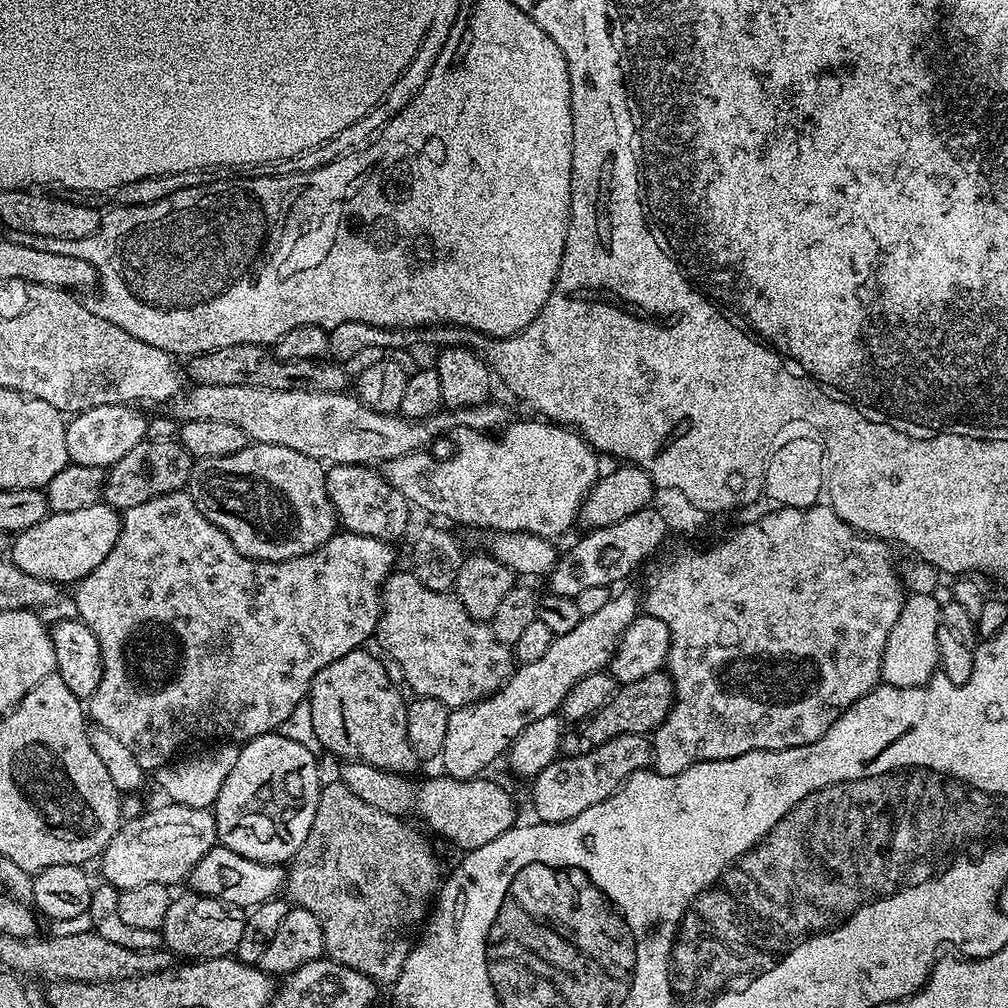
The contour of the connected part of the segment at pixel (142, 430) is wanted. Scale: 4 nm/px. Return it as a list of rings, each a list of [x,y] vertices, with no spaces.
[[[107,404],[106,406],[92,407],[90,410],[77,413],[65,425],[66,450],[71,463],[82,466],[98,466],[102,469],[112,467],[119,458],[124,458],[142,439],[147,437],[148,420],[135,407],[123,404]]]

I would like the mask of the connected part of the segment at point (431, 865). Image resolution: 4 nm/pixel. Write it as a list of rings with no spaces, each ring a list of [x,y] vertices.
[[[339,782],[325,783],[321,787],[318,810],[314,810],[314,822],[310,826],[310,834],[306,834],[306,842],[302,842],[302,846],[286,868],[287,899],[295,907],[310,910],[310,914],[314,914],[314,918],[318,918],[319,924],[322,925],[322,938],[324,939],[324,951],[327,959],[338,962],[342,966],[350,966],[350,970],[358,970],[358,974],[366,974],[380,986],[384,986],[384,984],[395,985],[396,980],[402,974],[402,970],[406,966],[406,958],[416,944],[418,933],[433,907],[434,897],[441,884],[440,860],[436,857],[435,850],[428,845],[427,838],[419,836],[401,817],[391,816],[366,802],[362,802],[362,798],[358,798],[358,794],[354,794],[354,790],[350,790],[345,784]]]

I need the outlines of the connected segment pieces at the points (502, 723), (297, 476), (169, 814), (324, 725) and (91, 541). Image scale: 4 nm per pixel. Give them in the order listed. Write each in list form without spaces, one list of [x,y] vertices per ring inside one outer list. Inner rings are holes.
[[[617,591],[598,614],[582,616],[574,630],[553,636],[545,656],[519,665],[497,692],[491,692],[484,700],[451,709],[446,738],[438,757],[439,763],[444,763],[443,775],[453,776],[455,780],[474,780],[487,773],[484,771],[511,749],[530,722],[557,715],[563,709],[566,694],[570,694],[586,674],[605,671],[611,665],[622,634],[635,622],[637,615],[637,593],[635,596],[632,592]]]
[[[252,442],[249,443],[248,447],[238,450],[238,454],[226,454],[226,458],[196,460],[192,466],[192,473],[188,479],[186,491],[192,497],[194,506],[198,506],[200,513],[214,526],[218,526],[218,530],[222,530],[222,534],[226,534],[226,538],[230,538],[230,542],[234,542],[236,549],[246,558],[251,560],[289,560],[290,558],[298,558],[302,554],[310,554],[314,550],[318,550],[318,546],[325,544],[338,531],[336,511],[326,494],[325,471],[325,465],[321,461],[310,458],[306,454],[298,454],[298,450],[290,450],[290,446],[274,446],[273,444]]]
[[[164,802],[161,808],[152,808],[133,820],[125,819],[120,828],[114,834],[104,851],[98,857],[100,872],[107,883],[121,890],[125,888],[141,888],[151,884],[166,884],[175,886],[179,880],[187,881],[191,877],[194,866],[202,862],[202,858],[210,849],[217,847],[216,817],[207,808],[195,808],[194,806],[182,806]]]
[[[357,650],[338,658],[338,662],[330,662],[312,680],[312,689],[308,691],[308,702],[313,719],[316,744],[336,756],[344,756],[345,761],[361,760],[364,764],[372,764],[390,772],[412,774],[418,765],[418,757],[410,746],[410,738],[406,734],[406,718],[408,704],[404,696],[392,685],[388,672],[371,656],[368,650]]]
[[[103,502],[86,506],[86,510],[73,510],[71,514],[52,512],[45,520],[38,522],[38,526],[30,526],[24,532],[15,533],[10,544],[10,559],[18,566],[18,570],[26,570],[26,574],[34,574],[34,578],[49,580],[58,586],[72,586],[84,580],[86,574],[90,574],[90,570],[94,570],[94,566],[98,566],[102,558],[110,554],[110,550],[114,550],[120,537],[121,523],[121,513]]]

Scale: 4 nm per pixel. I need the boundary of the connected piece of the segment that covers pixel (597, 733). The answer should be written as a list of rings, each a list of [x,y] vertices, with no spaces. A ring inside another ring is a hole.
[[[661,670],[642,678],[638,682],[621,684],[613,694],[612,700],[602,706],[595,714],[586,720],[581,720],[573,730],[565,731],[562,752],[564,756],[581,756],[602,742],[610,742],[610,738],[618,738],[622,734],[651,734],[660,727],[661,722],[668,717],[674,703],[672,678],[667,671]]]

